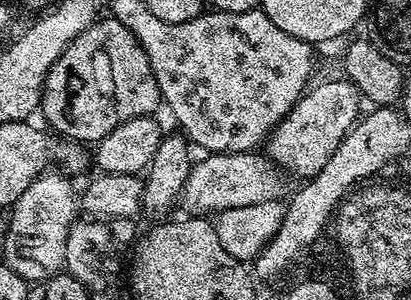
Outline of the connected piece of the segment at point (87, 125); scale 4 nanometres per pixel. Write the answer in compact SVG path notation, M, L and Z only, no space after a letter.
M96 19L46 69L40 115L59 137L70 142L103 140L132 118L154 116L163 103L148 54L132 30L119 20L104 19Z

